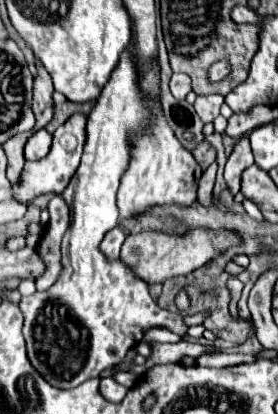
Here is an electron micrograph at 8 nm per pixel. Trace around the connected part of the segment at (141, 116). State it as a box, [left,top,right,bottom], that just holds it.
[18,51,186,389]

